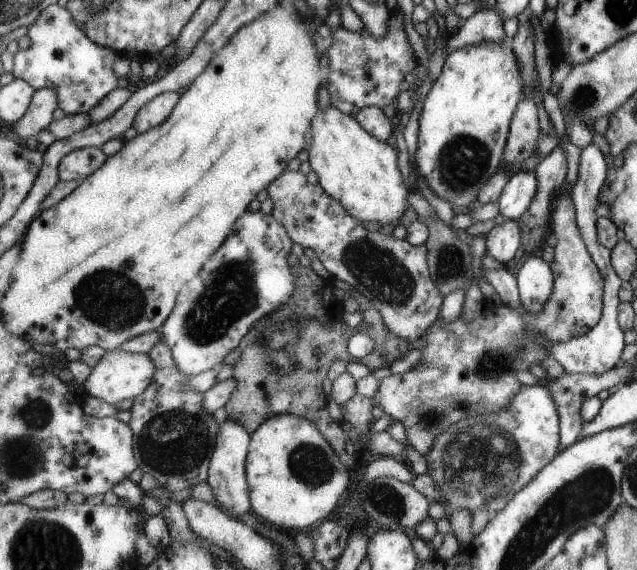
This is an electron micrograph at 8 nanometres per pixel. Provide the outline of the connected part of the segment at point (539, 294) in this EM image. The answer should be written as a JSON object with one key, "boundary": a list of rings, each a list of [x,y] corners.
{"boundary":[[[537,254],[524,257],[514,272],[520,292],[520,302],[527,312],[541,312],[543,304],[554,291],[554,273],[550,263]]]}

